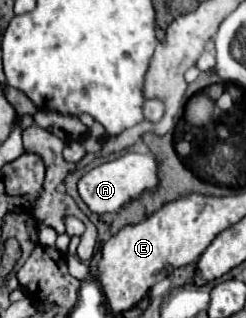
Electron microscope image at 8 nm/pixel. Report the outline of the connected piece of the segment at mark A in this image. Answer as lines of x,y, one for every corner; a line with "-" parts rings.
126,152
110,162
104,162
88,170
78,180
78,194
92,212
106,214
106,212
118,212
118,208
122,208
126,200
132,200
134,196
138,196
138,192
144,192
146,188
154,188
154,184
158,184
158,164
154,156

